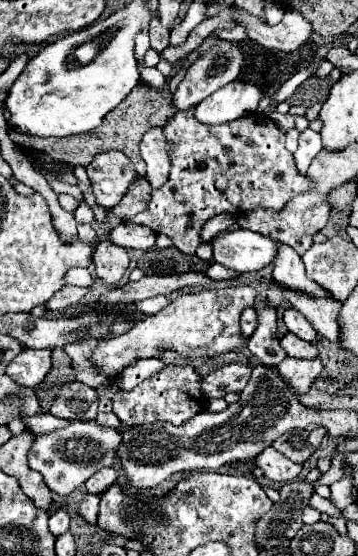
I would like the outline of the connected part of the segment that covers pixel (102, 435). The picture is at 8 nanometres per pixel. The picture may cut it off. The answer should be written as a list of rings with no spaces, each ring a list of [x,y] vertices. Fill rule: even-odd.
[[[75,421],[69,427],[37,435],[29,449],[29,467],[45,477],[45,483],[57,495],[69,495],[101,467],[113,465],[121,435],[117,429],[101,427],[95,421]]]

